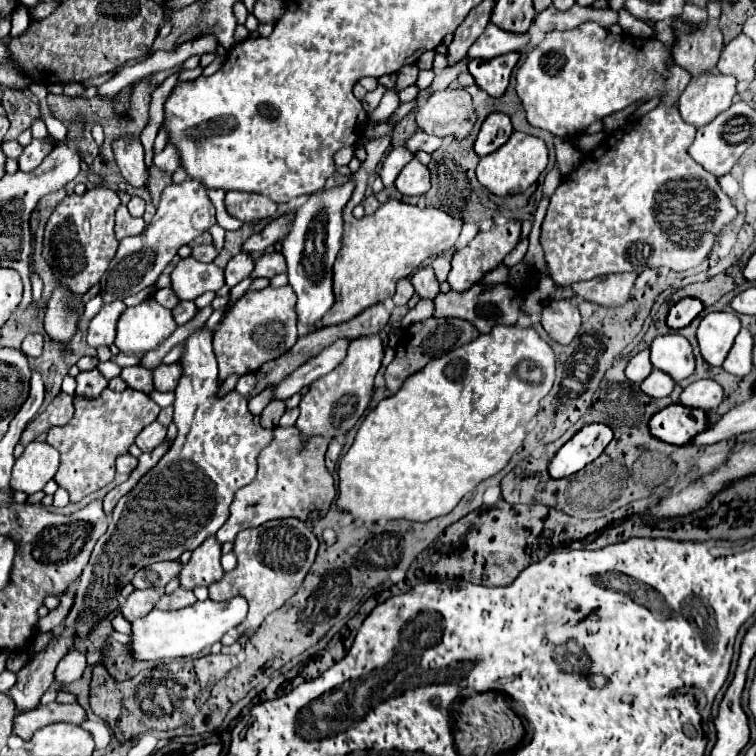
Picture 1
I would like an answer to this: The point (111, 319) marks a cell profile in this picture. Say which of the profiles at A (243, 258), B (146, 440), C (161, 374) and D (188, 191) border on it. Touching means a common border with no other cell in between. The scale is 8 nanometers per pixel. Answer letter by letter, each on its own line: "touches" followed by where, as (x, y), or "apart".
A: apart
B: apart
C: apart
D: touches (113, 300)

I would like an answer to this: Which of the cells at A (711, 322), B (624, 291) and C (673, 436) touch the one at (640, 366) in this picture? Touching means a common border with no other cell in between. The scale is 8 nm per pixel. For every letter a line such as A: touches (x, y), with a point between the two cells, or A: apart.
A: apart
B: apart
C: apart

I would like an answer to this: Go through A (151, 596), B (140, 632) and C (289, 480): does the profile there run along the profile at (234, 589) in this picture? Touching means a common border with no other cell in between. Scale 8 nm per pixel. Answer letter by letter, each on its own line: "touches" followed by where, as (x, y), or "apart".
A: apart
B: touches (232, 598)
C: touches (271, 520)

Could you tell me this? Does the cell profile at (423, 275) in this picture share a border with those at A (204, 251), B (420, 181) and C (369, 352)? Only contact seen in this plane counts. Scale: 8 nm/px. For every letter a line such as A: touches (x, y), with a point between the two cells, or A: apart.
A: apart
B: apart
C: apart

